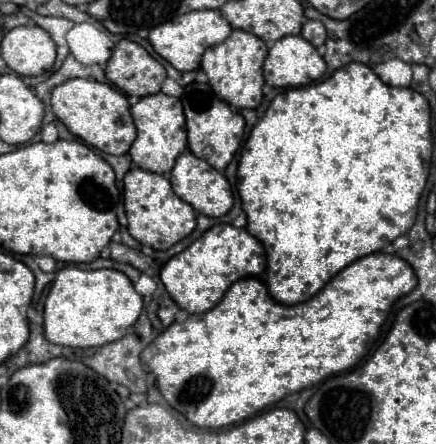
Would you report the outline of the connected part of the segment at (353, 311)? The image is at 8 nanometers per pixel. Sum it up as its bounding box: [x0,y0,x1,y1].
[141,252,415,428]

